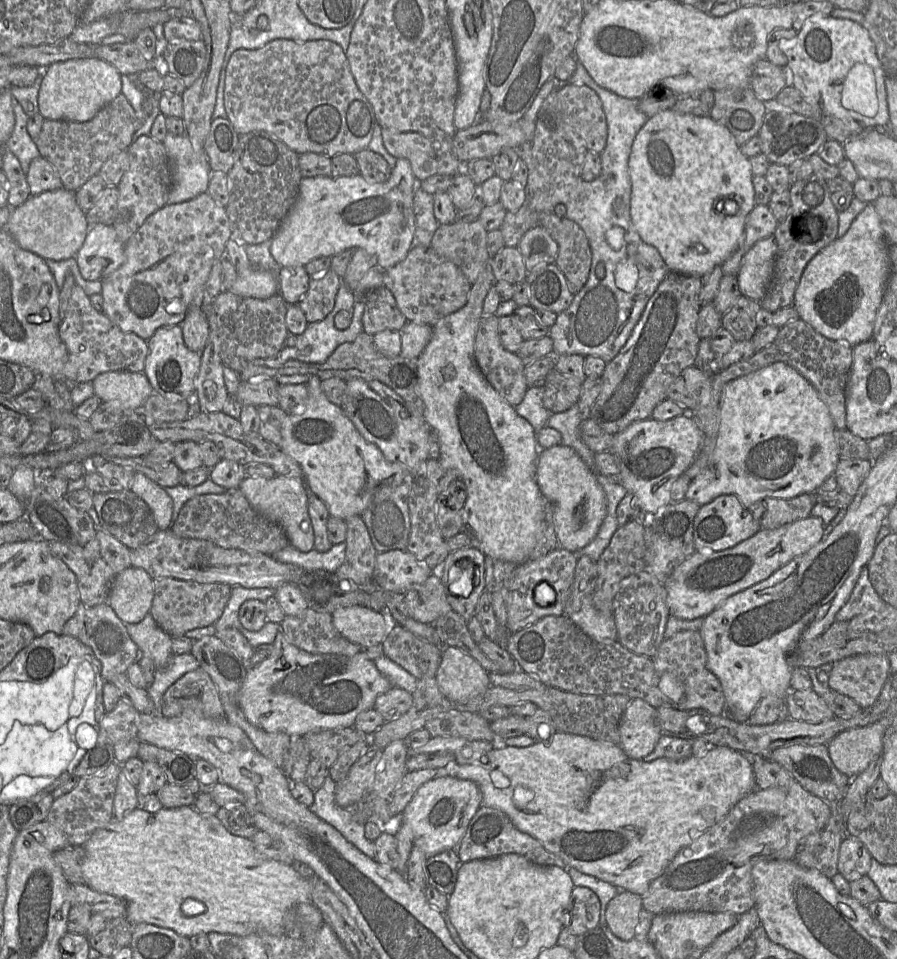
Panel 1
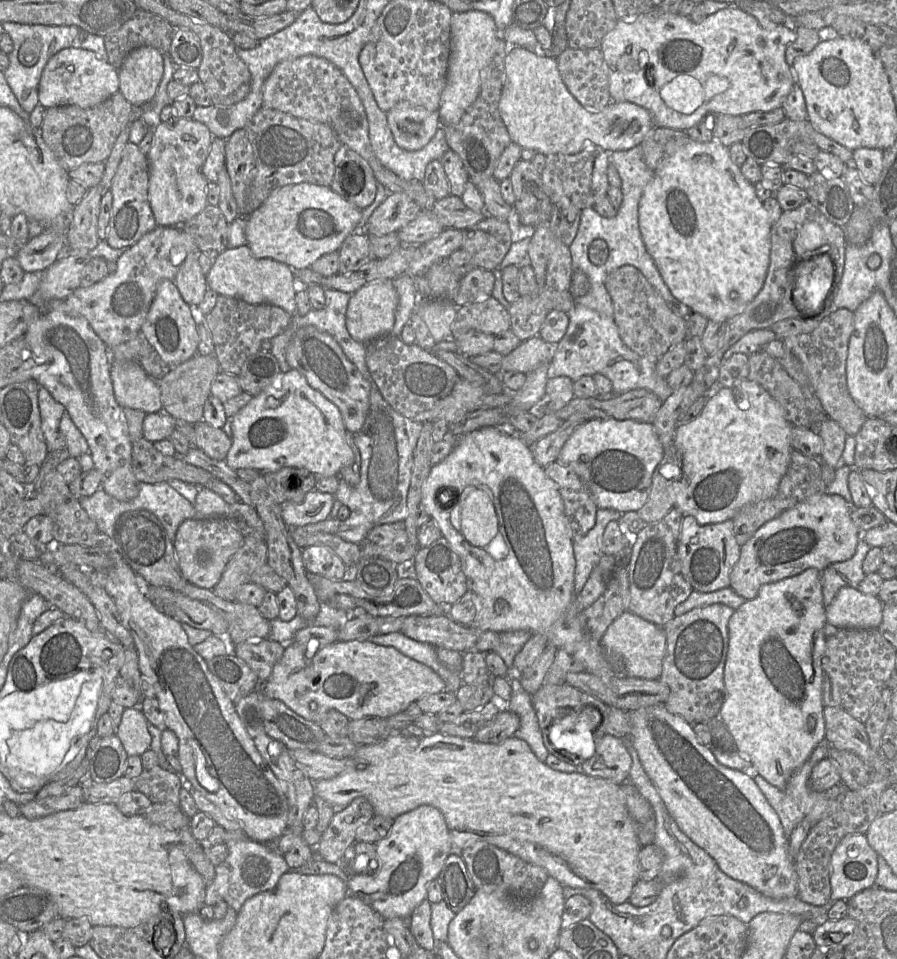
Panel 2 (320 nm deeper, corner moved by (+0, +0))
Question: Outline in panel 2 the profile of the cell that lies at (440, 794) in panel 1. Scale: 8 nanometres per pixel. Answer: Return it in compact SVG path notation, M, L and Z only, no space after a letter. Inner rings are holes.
M420 805L394 820L388 834L376 843L376 858L362 873L348 878L349 894L358 896L384 919L399 917L408 921L413 910L427 896L429 883L436 879L453 846L442 812Z

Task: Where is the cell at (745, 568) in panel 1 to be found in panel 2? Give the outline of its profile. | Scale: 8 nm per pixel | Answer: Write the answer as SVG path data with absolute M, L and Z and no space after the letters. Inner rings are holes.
M824 492L766 522L741 547L729 587L749 600L757 596L764 584L795 576L809 568L823 571L835 562L850 559L859 542L859 529L851 519L851 509L851 504L842 496Z

